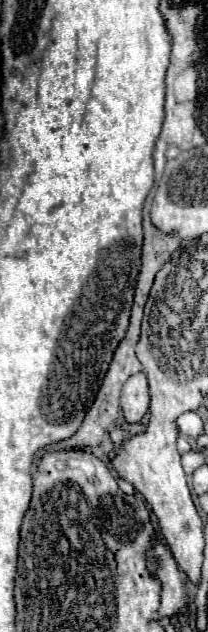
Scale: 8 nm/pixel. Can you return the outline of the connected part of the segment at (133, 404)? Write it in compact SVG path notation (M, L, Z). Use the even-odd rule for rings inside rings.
M145 373L131 375L121 391L121 411L129 423L139 423L149 409L149 387Z

